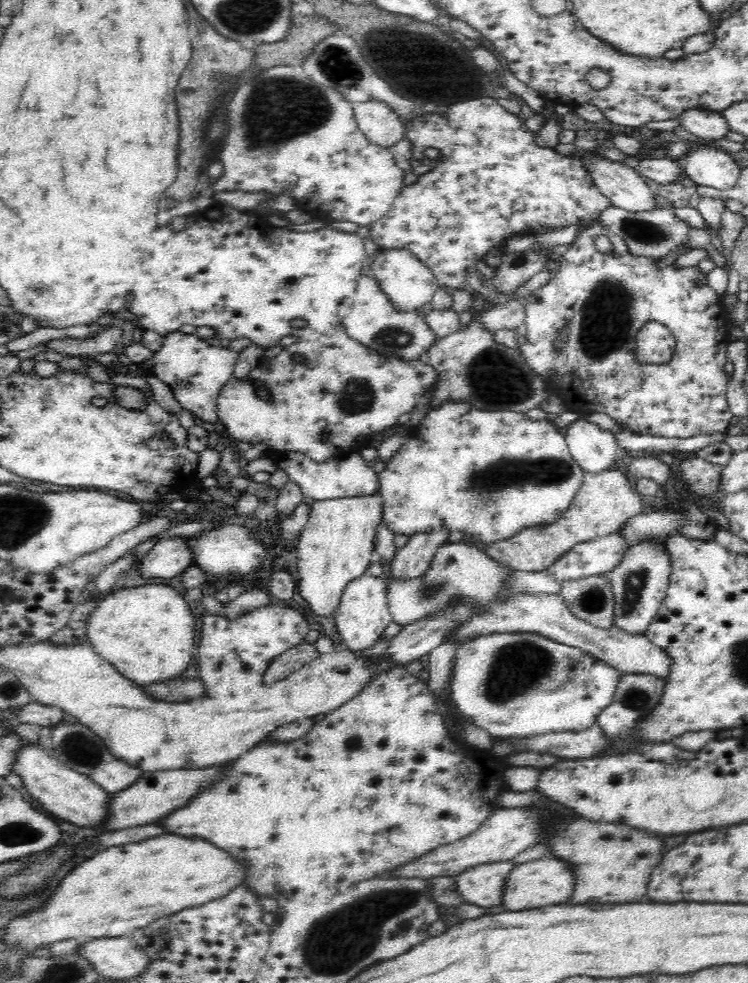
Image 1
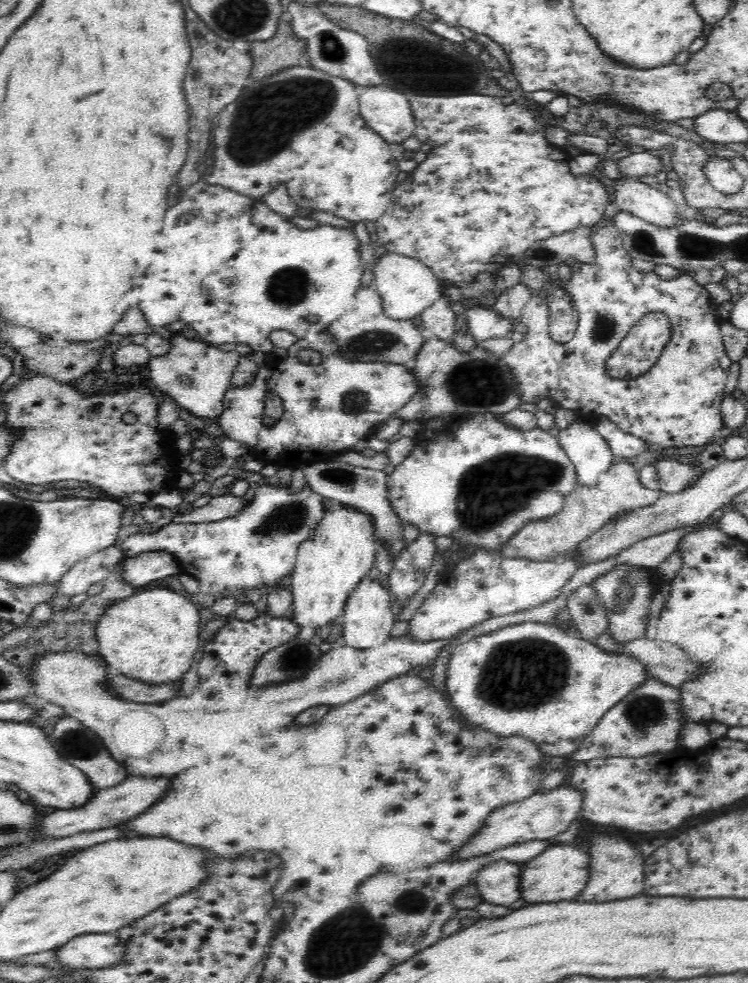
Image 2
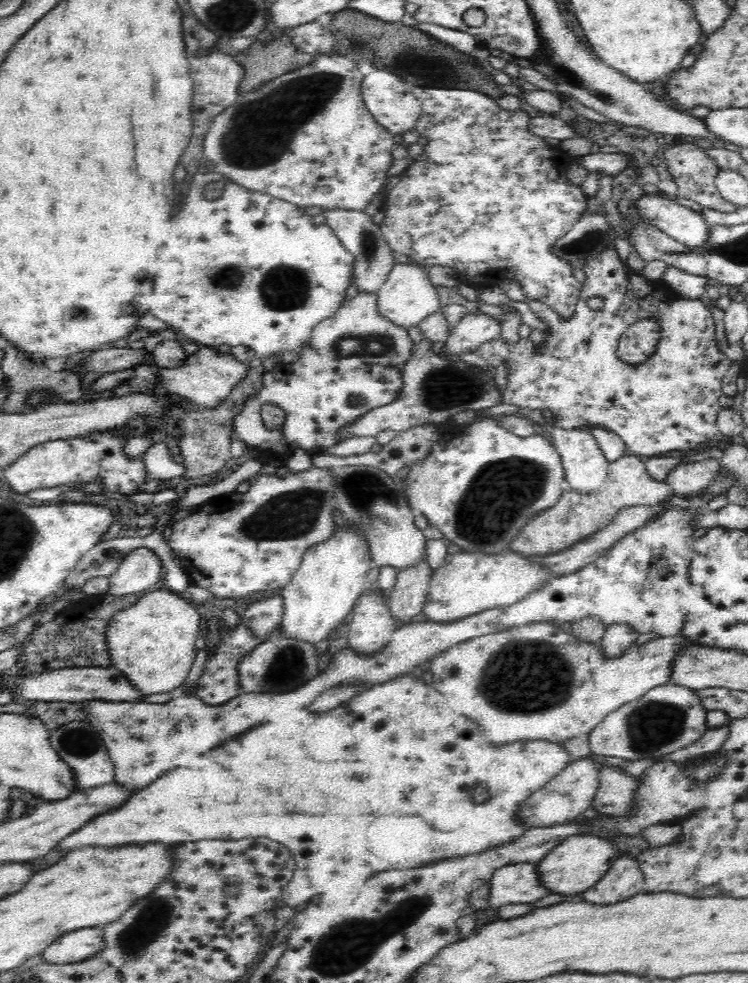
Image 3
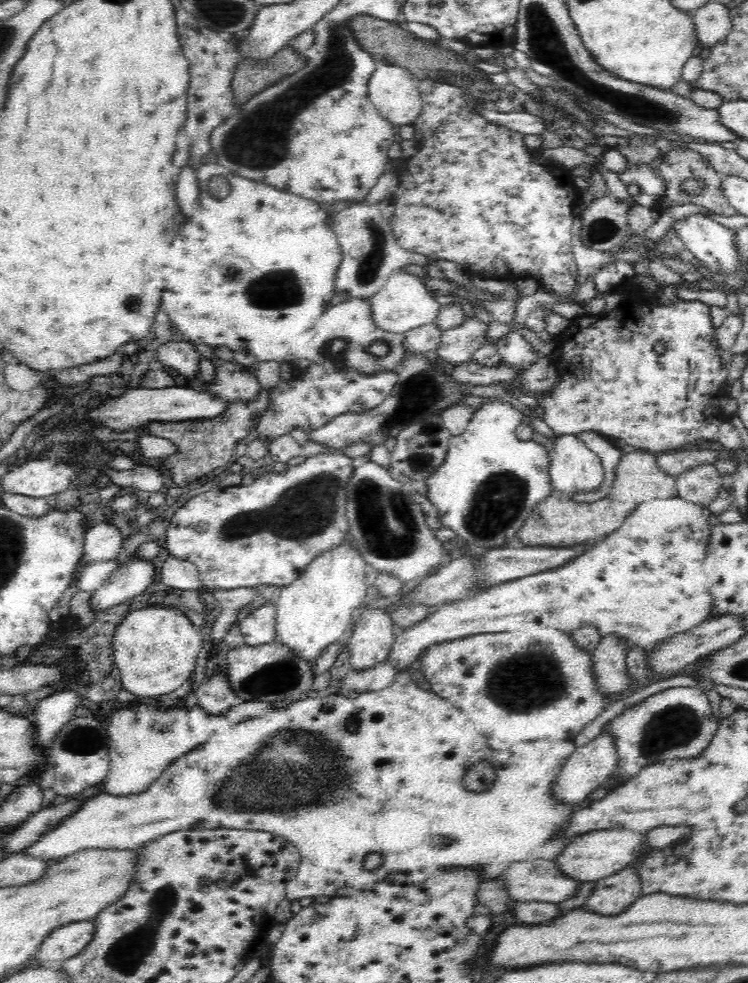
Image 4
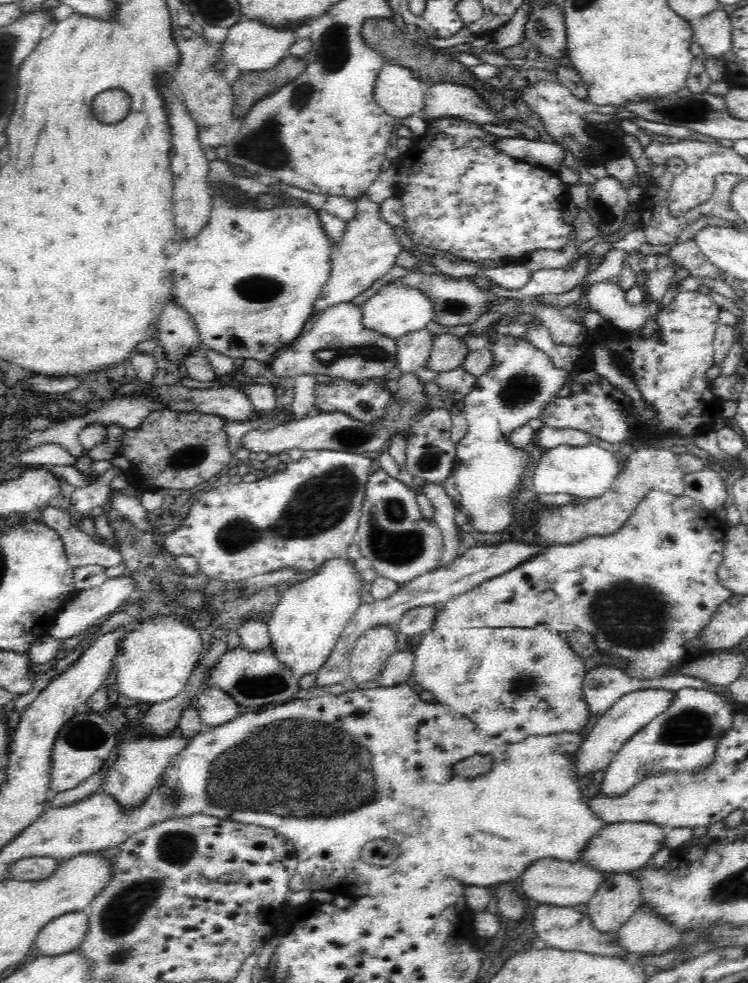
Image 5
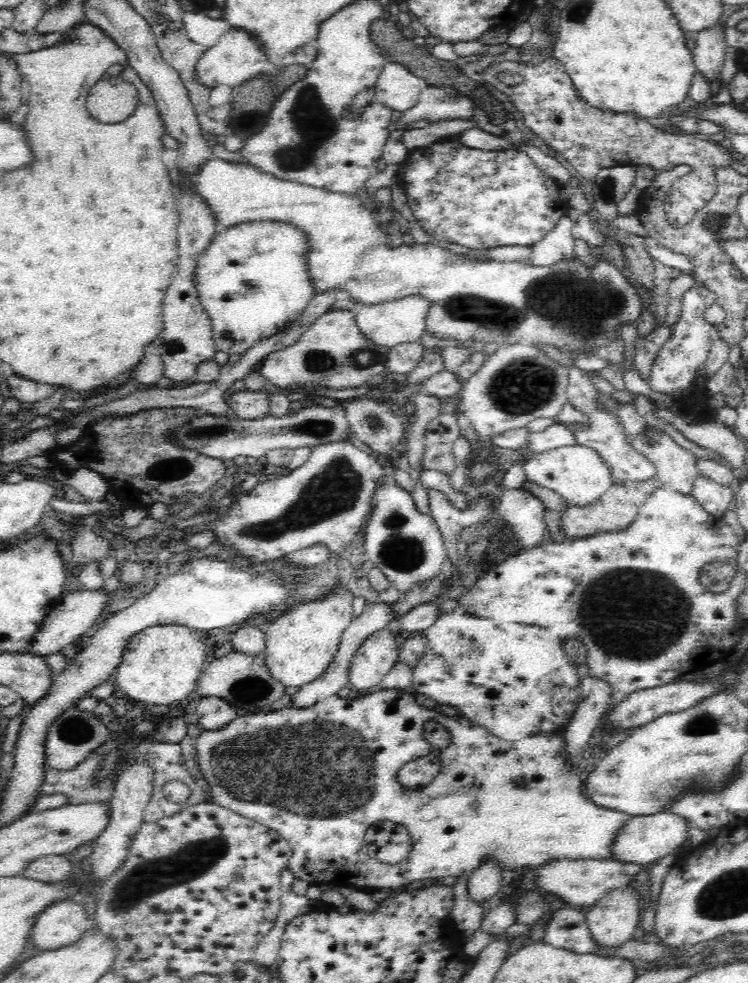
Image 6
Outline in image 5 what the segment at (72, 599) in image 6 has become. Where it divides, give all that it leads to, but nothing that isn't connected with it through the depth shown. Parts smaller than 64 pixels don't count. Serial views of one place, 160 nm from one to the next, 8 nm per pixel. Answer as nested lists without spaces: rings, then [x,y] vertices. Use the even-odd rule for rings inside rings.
[[[120,575],[108,579],[100,586],[80,591],[77,597],[70,601],[62,610],[57,612],[54,624],[49,628],[49,636],[54,638],[70,638],[78,635],[81,630],[88,629],[96,624],[104,615],[109,615],[123,606],[129,600],[130,594],[136,591],[135,582],[127,576]]]

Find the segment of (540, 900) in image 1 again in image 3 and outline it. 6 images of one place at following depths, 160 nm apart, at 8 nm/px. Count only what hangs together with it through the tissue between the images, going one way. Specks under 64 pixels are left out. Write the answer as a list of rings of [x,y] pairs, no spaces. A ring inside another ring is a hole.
[[[598,834],[571,836],[562,841],[550,854],[538,862],[538,872],[546,888],[558,894],[578,894],[592,888],[606,872],[610,870],[612,860],[620,851],[612,841],[599,837]]]

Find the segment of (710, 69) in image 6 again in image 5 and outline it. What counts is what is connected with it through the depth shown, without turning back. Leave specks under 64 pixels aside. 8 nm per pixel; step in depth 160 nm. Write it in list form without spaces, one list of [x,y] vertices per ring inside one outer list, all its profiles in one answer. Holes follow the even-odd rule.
[[[718,8],[702,16],[693,24],[695,42],[698,42],[704,51],[701,57],[722,56],[732,49],[732,25],[729,14]]]

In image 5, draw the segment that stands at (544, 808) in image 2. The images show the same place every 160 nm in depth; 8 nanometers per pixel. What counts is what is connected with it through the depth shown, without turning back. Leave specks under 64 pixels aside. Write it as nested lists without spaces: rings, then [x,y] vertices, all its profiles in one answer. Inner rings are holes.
[[[661,688],[637,690],[617,699],[607,711],[592,721],[584,734],[583,742],[576,754],[576,775],[578,777],[592,775],[595,770],[604,770],[623,744],[638,730],[644,728],[650,720],[666,712],[672,700],[674,691]]]

